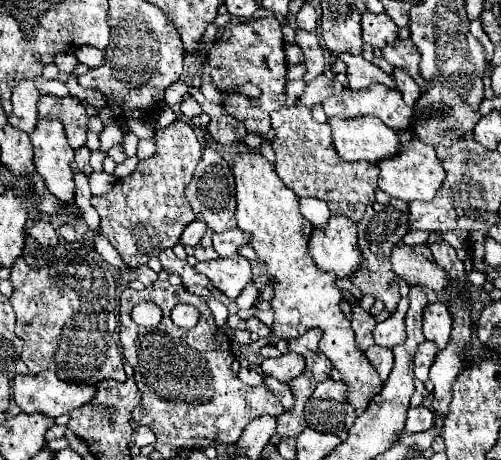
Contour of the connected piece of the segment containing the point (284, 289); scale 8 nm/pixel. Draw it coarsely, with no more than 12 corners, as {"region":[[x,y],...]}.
{"region":[[260,153],[236,179],[238,229],[274,287],[268,345],[320,329],[366,411],[384,387],[354,341],[336,275],[308,257],[310,221]]}

